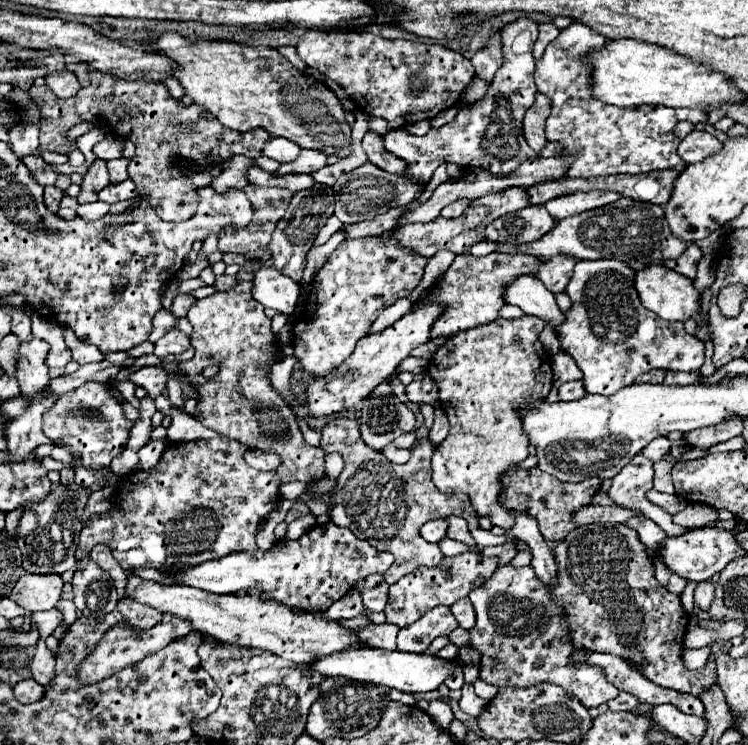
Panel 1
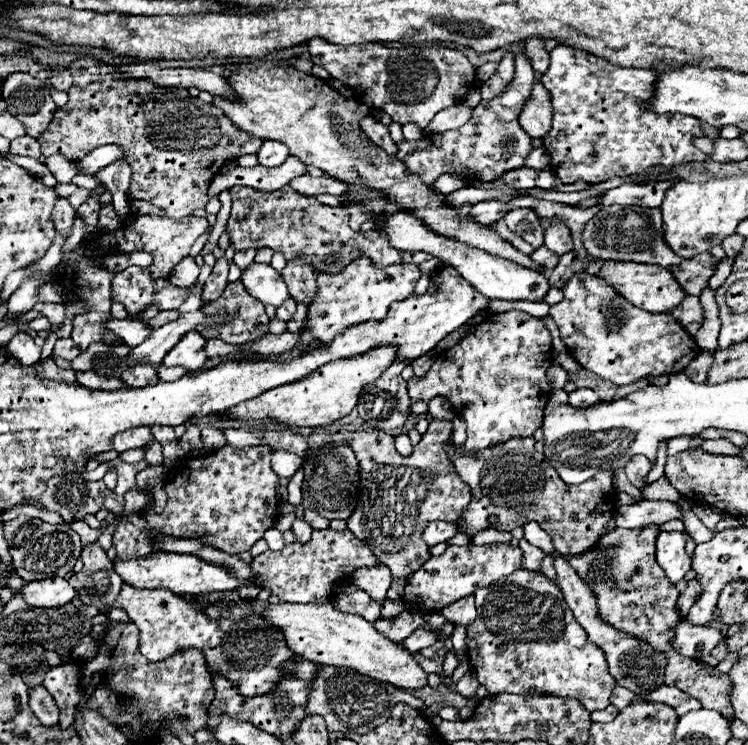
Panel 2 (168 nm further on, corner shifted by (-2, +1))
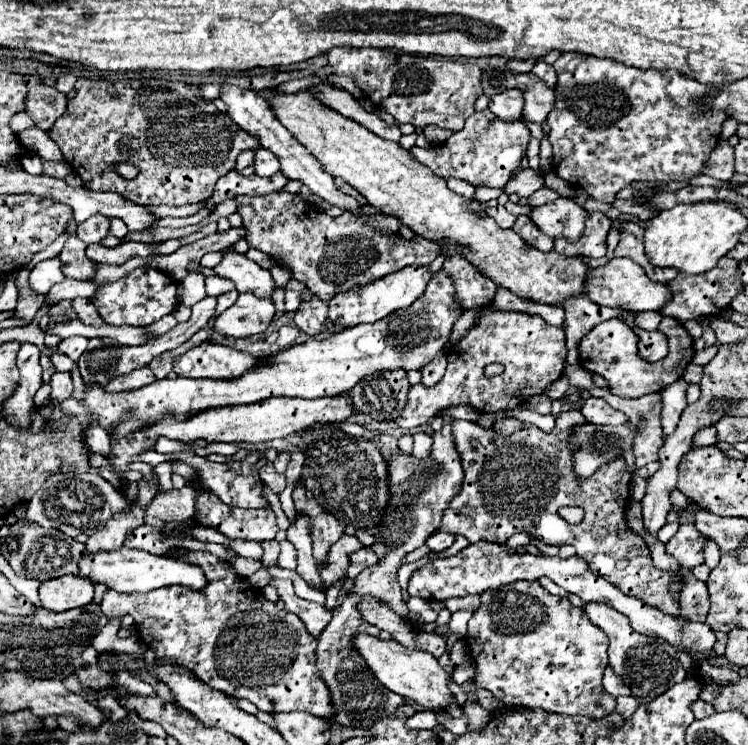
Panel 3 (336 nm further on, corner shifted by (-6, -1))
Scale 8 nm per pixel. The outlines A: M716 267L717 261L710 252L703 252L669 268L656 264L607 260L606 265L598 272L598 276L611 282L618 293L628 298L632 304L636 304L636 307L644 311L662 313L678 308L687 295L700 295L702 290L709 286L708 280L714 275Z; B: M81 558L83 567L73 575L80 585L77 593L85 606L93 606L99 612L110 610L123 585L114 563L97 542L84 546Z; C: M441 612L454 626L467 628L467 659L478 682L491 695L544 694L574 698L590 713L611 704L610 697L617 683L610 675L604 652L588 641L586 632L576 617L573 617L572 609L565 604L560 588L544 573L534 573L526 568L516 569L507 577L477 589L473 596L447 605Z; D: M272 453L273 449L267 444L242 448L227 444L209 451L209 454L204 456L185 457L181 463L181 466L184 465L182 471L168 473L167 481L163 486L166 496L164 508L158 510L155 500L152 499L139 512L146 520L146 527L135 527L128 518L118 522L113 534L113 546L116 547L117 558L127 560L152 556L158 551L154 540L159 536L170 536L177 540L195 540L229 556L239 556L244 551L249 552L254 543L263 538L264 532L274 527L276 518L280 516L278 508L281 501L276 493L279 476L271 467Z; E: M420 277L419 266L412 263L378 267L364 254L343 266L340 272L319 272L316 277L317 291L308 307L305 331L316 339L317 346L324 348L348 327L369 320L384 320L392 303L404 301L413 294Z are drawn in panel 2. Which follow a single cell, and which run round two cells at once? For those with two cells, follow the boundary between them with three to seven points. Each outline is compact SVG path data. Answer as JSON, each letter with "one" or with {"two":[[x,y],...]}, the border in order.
{"A":{"two":[[669,268],[671,275],[687,294]]},"B":"one","C":{"two":[[473,595],[476,616],[466,627]]},"D":"one","E":"one"}

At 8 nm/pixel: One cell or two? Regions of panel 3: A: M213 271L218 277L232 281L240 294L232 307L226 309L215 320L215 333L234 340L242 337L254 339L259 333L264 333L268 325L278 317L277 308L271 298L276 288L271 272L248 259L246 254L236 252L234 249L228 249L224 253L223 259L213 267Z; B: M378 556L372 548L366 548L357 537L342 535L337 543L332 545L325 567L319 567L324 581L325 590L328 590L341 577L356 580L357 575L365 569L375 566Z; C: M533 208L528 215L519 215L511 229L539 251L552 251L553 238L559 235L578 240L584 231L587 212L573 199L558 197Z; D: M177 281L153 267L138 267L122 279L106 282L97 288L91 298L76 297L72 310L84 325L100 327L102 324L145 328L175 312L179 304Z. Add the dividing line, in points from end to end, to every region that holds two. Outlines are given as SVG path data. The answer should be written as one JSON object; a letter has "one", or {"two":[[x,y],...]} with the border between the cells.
{"A":{"two":[[240,294],[252,293],[260,297],[270,297]]},"B":{"two":[[363,546],[357,548],[349,555],[347,575]]},"C":{"two":[[528,215],[538,228],[552,238]]},"D":{"two":[[91,298],[92,305],[105,323]]}}

